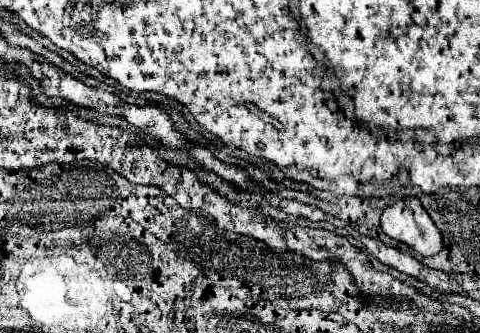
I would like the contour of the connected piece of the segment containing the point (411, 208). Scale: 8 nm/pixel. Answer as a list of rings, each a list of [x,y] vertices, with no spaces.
[[[406,197],[384,207],[380,227],[388,237],[410,245],[422,255],[434,255],[442,249],[442,235],[418,197]]]

